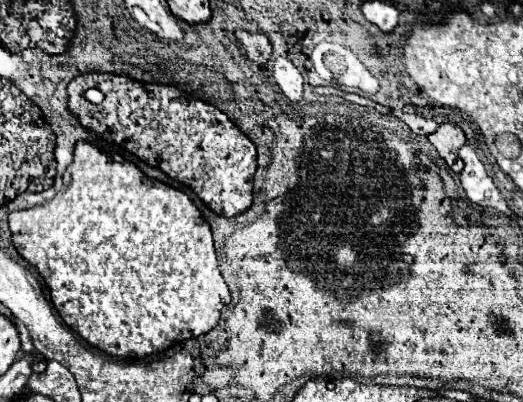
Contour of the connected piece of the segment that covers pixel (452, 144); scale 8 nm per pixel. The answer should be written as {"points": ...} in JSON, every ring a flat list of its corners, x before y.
{"points":[[444,123,440,125,434,133,428,135,428,141,436,147,436,151,440,153,440,157,456,171,460,173,462,171,462,161,458,159,458,149,466,143,466,137,464,137,464,131,454,125,454,123]]}

